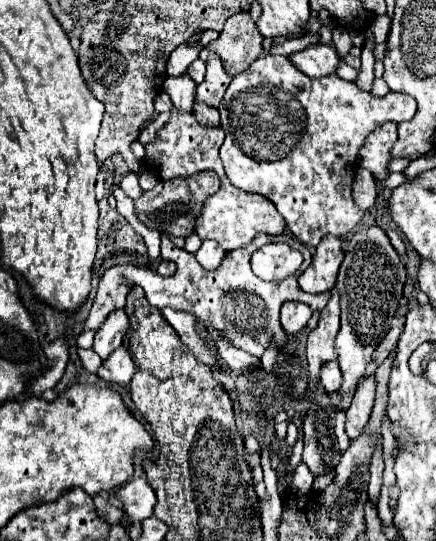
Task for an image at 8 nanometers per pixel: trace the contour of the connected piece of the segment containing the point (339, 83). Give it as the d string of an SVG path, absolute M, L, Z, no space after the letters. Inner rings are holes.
M259 56L247 70L237 74L225 98L219 104L221 128L225 130L225 142L221 146L221 160L225 172L237 188L245 192L257 192L267 196L279 214L285 218L287 228L309 248L315 248L327 234L347 236L363 218L363 210L353 202L351 192L339 192L339 186L353 166L367 132L373 132L383 122L411 120L417 104L407 94L389 92L383 98L375 98L369 92L361 92L353 82L341 80L337 74L323 78L309 78L295 70L287 56Z

